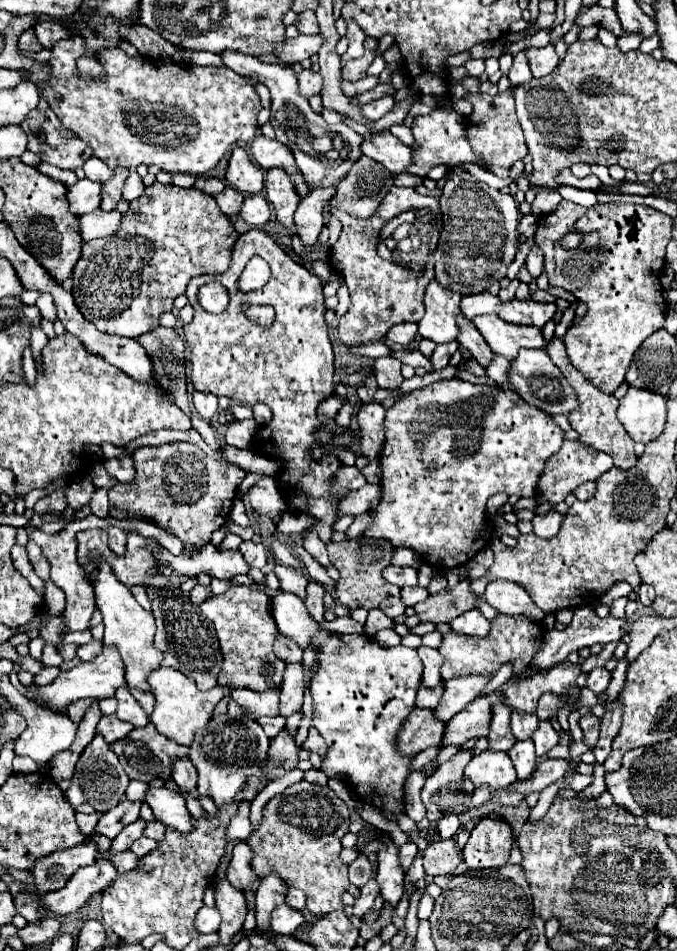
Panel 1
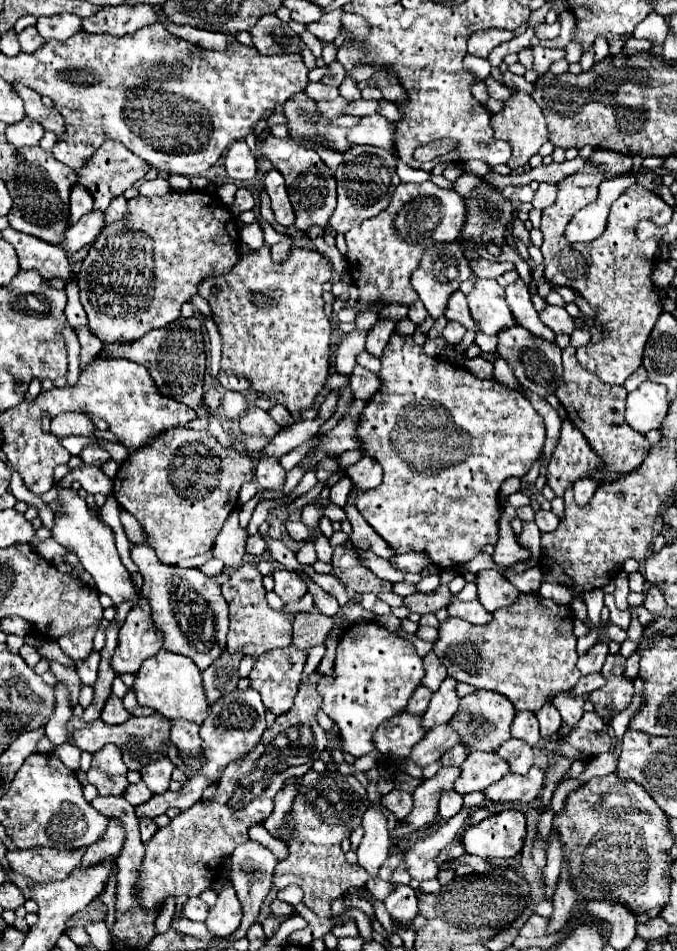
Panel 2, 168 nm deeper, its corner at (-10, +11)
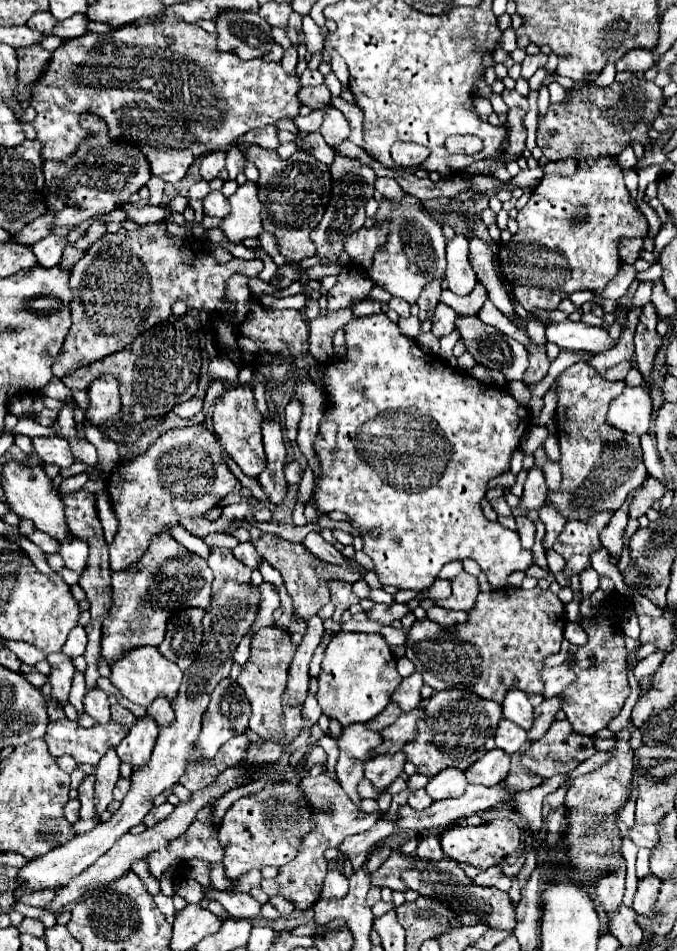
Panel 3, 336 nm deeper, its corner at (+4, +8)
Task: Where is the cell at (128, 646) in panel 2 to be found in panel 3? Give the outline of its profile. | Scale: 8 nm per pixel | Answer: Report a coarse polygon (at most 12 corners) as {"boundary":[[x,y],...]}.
{"boundary":[[171,534],[111,574],[101,654],[159,646],[213,574]]}

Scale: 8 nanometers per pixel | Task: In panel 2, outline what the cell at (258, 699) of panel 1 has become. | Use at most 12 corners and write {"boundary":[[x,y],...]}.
{"boundary":[[273,649],[255,661],[251,687],[275,715],[291,709],[307,653]]}

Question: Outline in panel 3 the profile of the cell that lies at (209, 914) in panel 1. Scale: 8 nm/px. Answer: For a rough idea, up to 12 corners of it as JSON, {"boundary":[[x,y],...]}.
{"boundary":[[165,894],[153,896],[155,906],[165,916],[175,916],[173,900]]}

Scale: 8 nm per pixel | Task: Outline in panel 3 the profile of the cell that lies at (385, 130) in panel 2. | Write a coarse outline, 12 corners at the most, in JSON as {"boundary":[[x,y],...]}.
{"boundary":[[335,106],[323,108],[319,132],[329,146],[349,136],[349,122]]}

